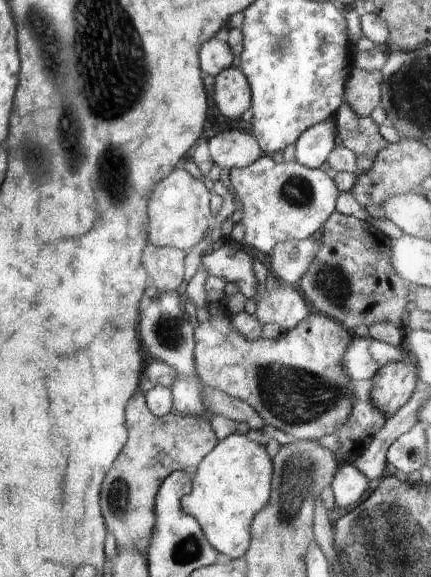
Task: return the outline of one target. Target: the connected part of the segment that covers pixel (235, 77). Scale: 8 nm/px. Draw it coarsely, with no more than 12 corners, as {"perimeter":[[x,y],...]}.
{"perimeter":[[235,64],[218,72],[216,106],[238,120],[251,107],[248,80]]}

